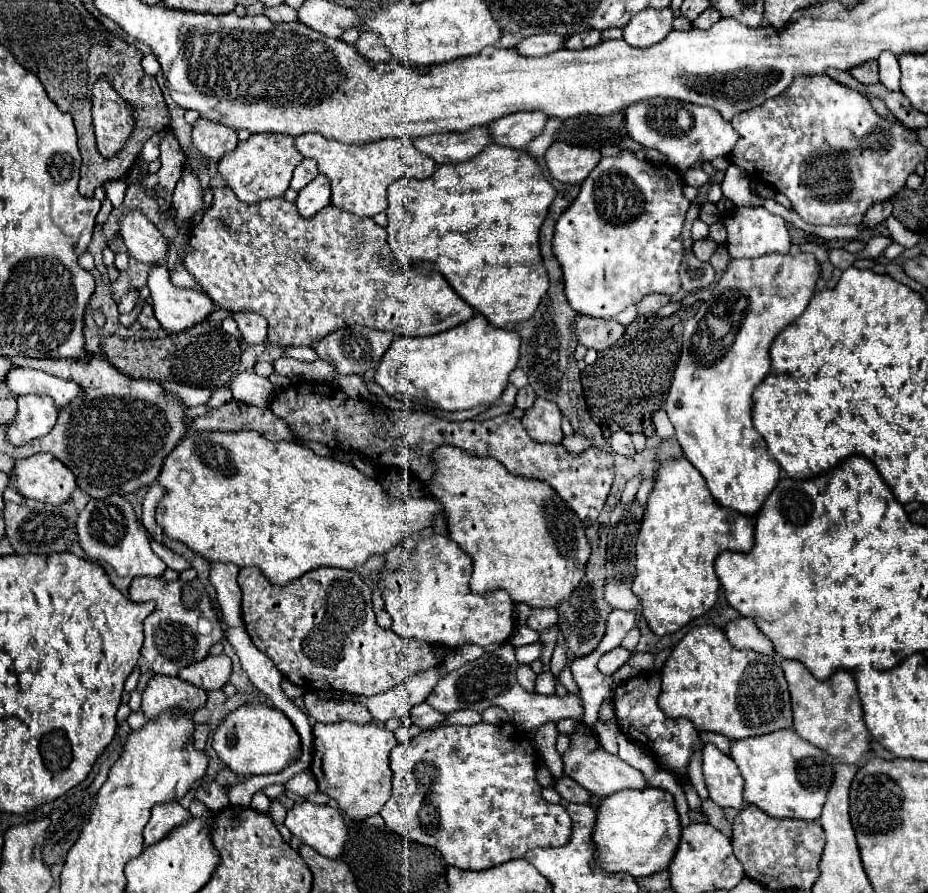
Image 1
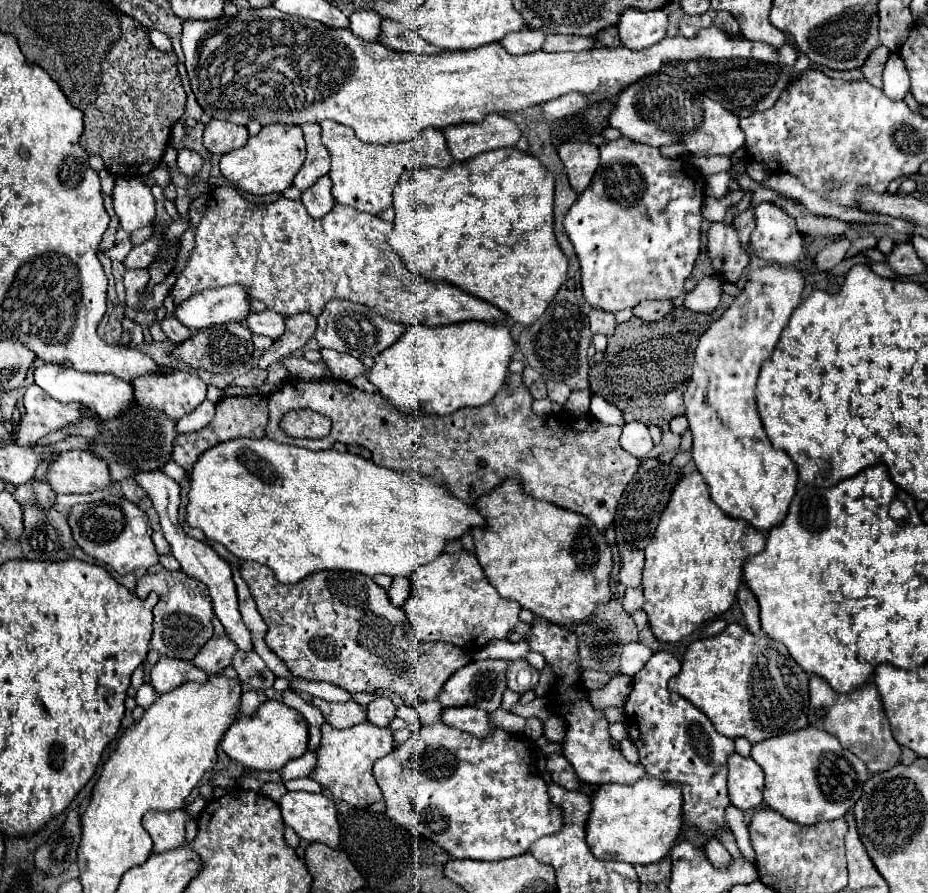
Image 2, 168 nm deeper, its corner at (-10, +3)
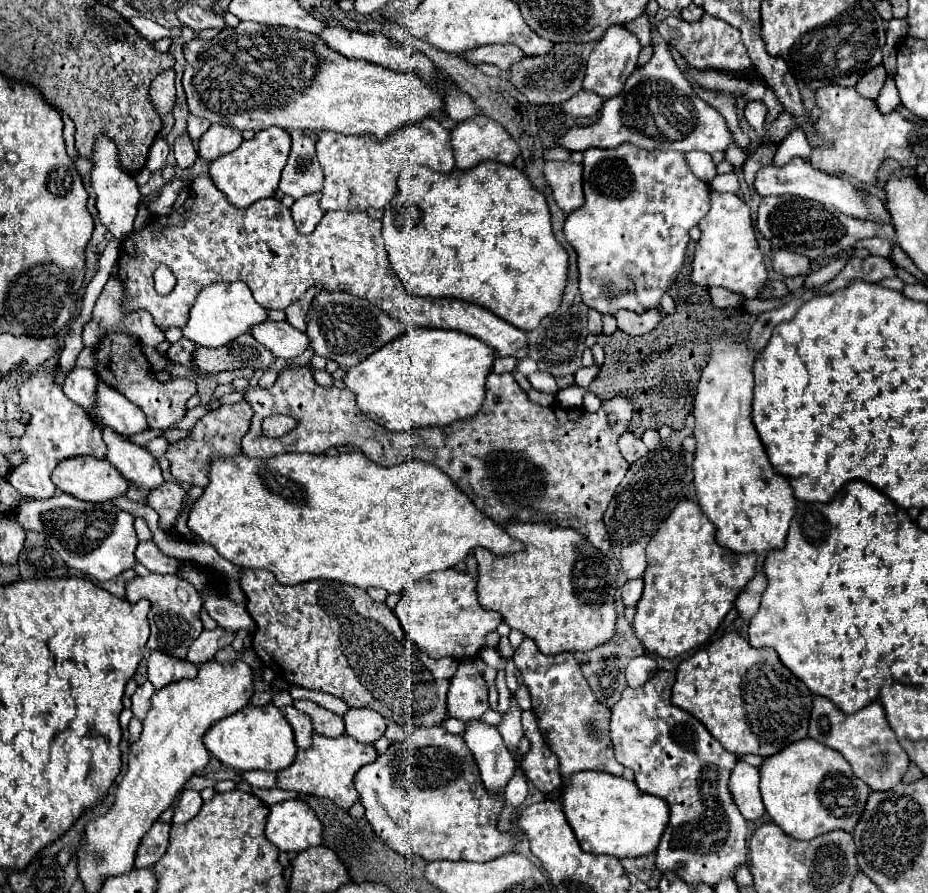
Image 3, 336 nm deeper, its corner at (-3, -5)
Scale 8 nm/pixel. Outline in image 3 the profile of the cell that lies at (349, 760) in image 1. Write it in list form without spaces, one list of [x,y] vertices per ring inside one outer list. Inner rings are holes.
[[[313,734],[311,748],[297,752],[295,762],[279,772],[277,784],[283,790],[297,790],[319,798],[329,798],[337,806],[349,810],[355,802],[359,802],[353,776],[375,758],[377,758],[377,750],[373,744],[361,744],[353,740],[349,734],[343,734],[339,738],[325,738],[321,734]]]

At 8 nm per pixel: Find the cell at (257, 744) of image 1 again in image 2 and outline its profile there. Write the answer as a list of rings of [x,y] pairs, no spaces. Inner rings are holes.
[[[266,700],[252,716],[238,716],[234,724],[224,732],[220,748],[228,754],[228,758],[240,762],[250,770],[266,770],[276,772],[288,760],[300,758],[306,752],[308,744],[308,724],[306,720],[284,702]]]

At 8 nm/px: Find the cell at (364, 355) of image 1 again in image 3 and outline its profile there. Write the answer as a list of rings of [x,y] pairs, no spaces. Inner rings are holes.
[[[319,292],[313,298],[307,314],[307,336],[311,340],[311,350],[327,360],[337,362],[341,368],[357,366],[357,362],[363,362],[369,354],[401,336],[407,328],[407,324],[389,318],[367,300],[347,292]]]

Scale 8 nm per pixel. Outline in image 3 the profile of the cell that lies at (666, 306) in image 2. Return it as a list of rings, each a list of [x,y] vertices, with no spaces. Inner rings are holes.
[[[657,308],[649,310],[649,312],[643,312],[643,314],[621,310],[621,312],[615,312],[615,318],[617,318],[617,326],[631,336],[647,334],[661,322],[661,314],[659,314]]]

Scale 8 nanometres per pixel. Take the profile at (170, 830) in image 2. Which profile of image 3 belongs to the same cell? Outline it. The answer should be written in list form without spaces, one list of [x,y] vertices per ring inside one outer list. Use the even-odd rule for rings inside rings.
[[[157,820],[151,826],[151,830],[145,834],[137,850],[135,868],[151,868],[157,860],[161,860],[161,856],[167,852],[167,846],[169,846],[169,830],[171,830],[171,824],[165,824],[161,820]]]

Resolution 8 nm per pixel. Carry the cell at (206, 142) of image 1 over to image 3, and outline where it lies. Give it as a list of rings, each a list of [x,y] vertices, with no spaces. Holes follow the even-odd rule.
[[[213,124],[199,140],[199,158],[205,162],[213,162],[221,154],[233,152],[237,146],[241,146],[243,138],[239,130],[233,130],[229,126]]]

